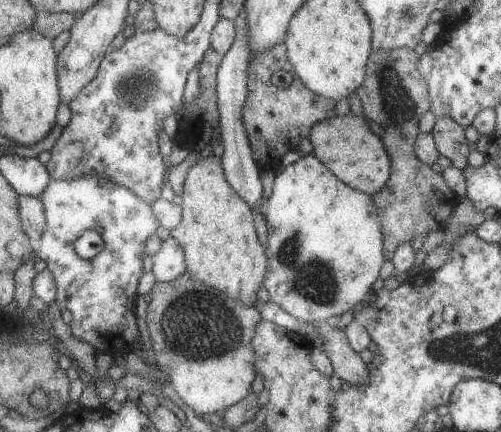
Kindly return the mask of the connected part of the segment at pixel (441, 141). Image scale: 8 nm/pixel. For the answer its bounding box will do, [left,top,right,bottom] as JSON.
[431,116,469,169]

